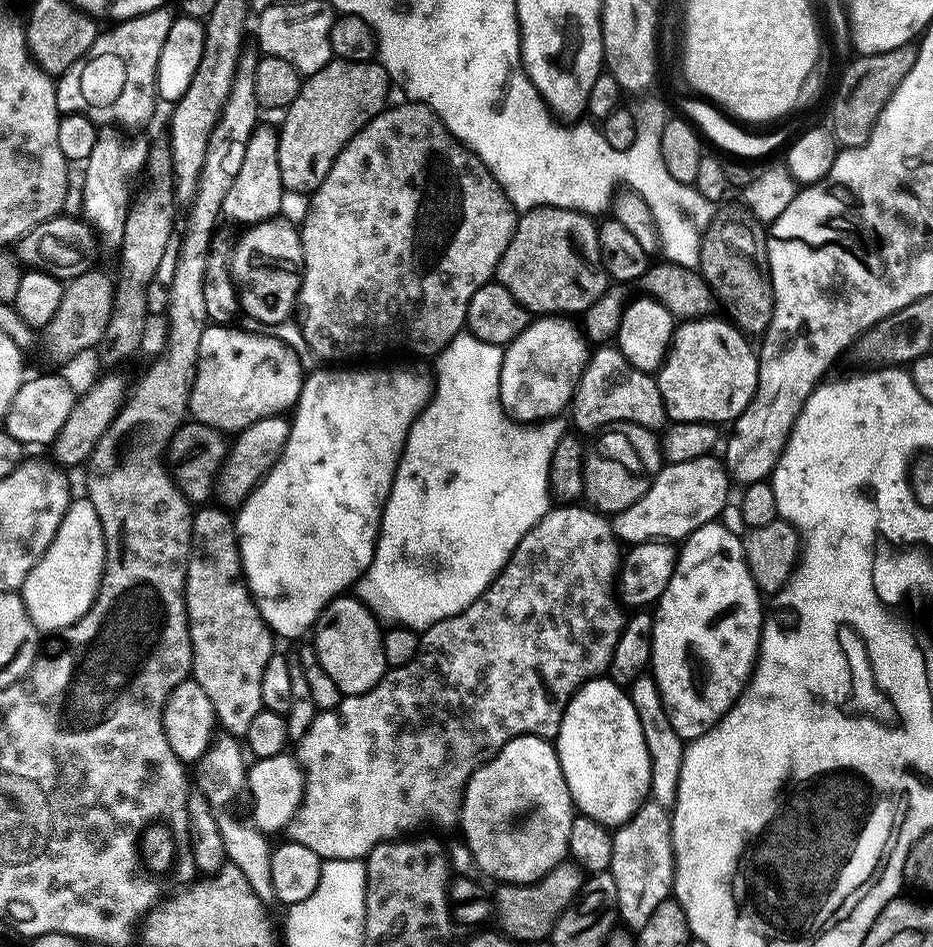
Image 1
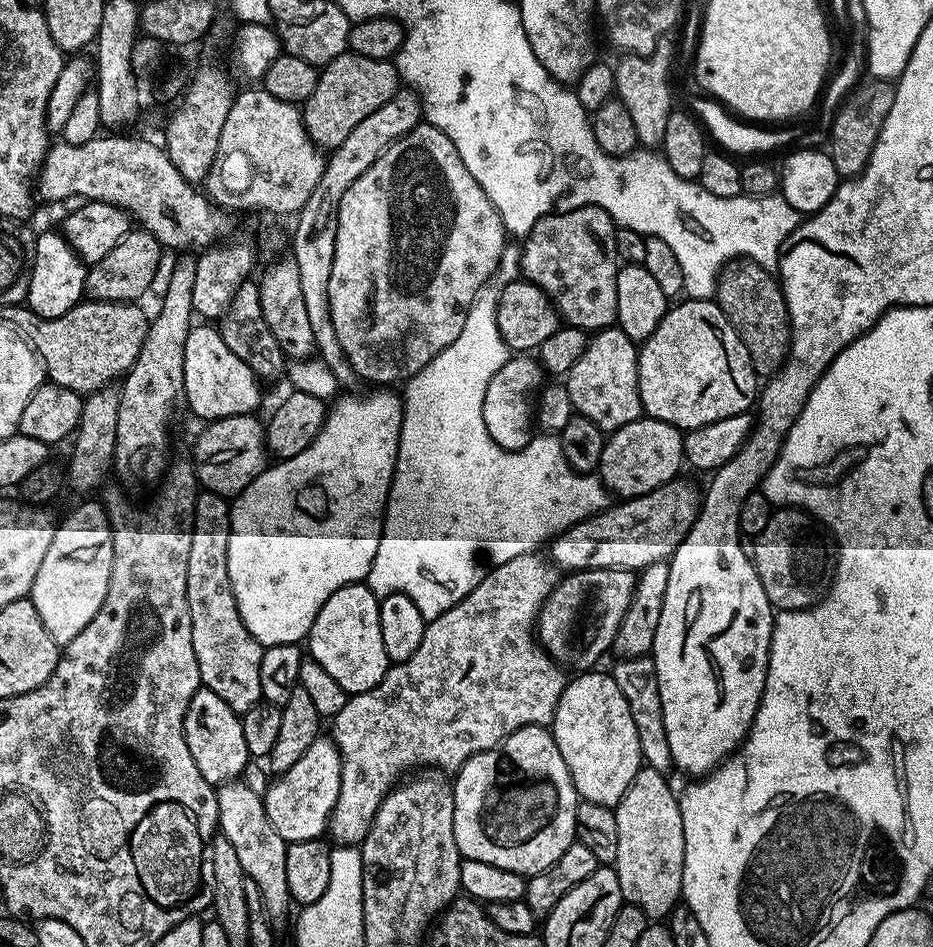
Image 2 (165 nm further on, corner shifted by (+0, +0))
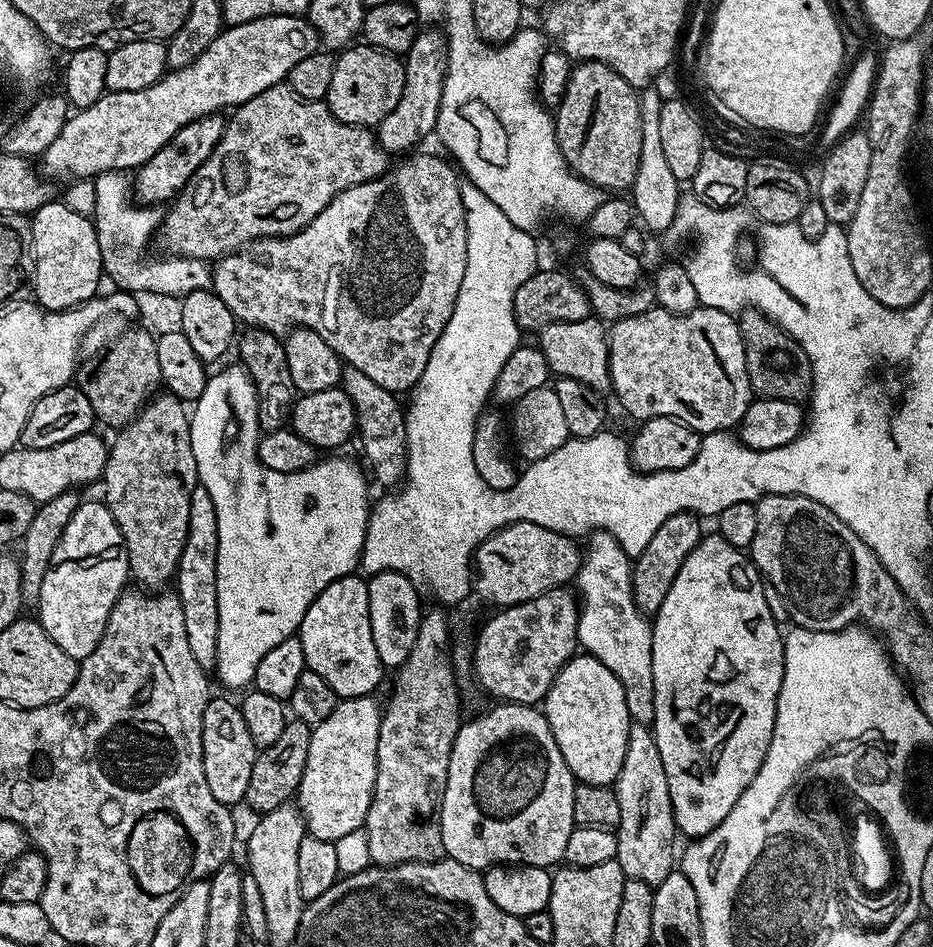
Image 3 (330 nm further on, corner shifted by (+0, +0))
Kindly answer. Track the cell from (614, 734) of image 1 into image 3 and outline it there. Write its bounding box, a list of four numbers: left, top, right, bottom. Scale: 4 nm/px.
[542,654,630,785]

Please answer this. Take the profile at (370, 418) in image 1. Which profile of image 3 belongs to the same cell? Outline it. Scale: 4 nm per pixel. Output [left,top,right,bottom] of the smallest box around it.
[190,366,370,690]

